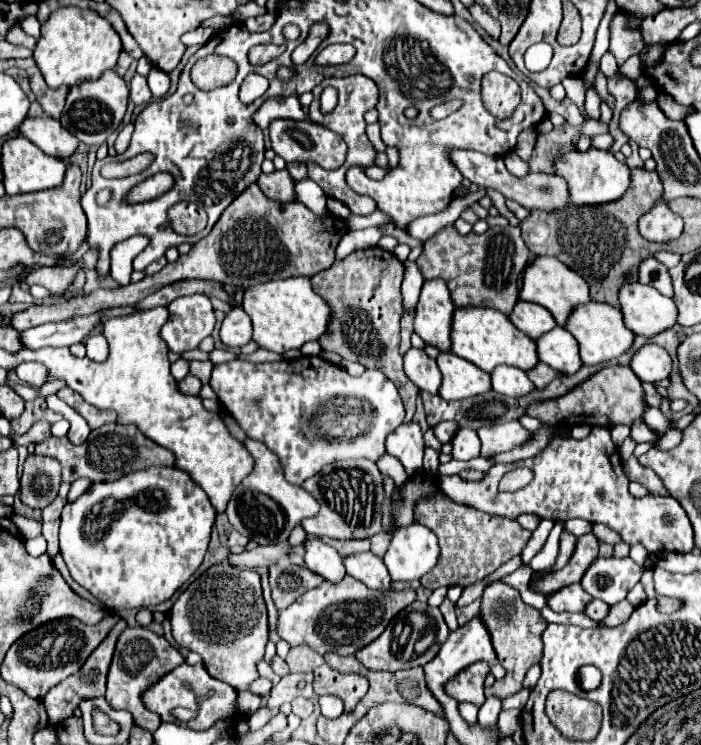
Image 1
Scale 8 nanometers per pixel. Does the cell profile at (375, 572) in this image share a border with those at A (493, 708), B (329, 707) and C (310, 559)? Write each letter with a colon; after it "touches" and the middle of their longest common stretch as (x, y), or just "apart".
A: apart
B: apart
C: touches (343, 566)

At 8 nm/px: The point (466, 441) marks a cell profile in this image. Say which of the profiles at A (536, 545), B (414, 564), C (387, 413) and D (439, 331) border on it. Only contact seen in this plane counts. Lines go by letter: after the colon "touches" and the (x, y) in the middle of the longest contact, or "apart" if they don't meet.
A: apart
B: apart
C: apart
D: apart

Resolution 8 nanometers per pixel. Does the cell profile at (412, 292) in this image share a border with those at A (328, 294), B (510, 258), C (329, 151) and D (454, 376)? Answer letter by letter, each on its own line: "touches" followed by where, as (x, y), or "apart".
A: touches (400, 286)
B: touches (420, 270)
C: apart
D: apart

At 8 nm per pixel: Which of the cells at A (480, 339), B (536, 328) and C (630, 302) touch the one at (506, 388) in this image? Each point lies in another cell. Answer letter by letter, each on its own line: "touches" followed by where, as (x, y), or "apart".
A: touches (509, 365)
B: apart
C: apart

